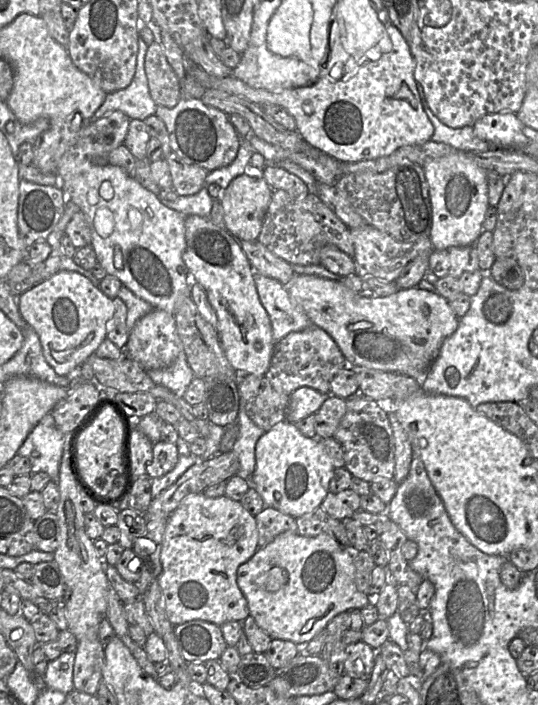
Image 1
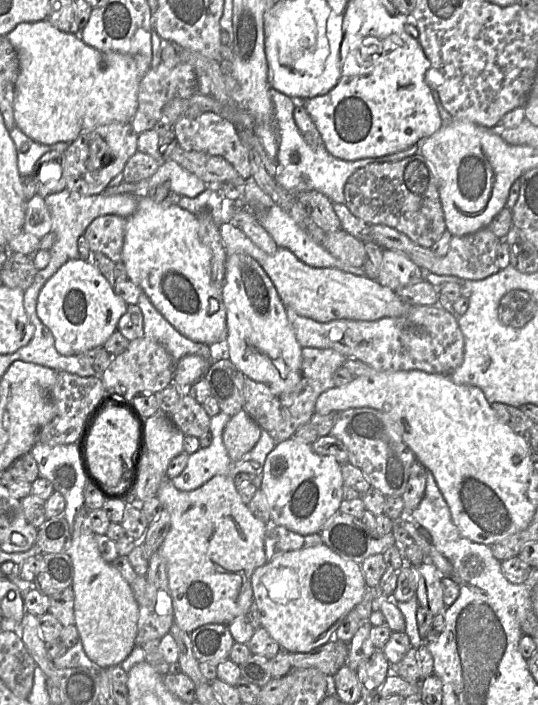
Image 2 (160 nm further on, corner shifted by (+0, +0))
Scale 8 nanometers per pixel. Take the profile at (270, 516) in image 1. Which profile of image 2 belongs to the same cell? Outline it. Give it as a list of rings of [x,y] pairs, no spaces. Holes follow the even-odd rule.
[[[269,520],[265,524],[265,555],[268,561],[284,552],[322,543],[319,533],[302,535]]]

